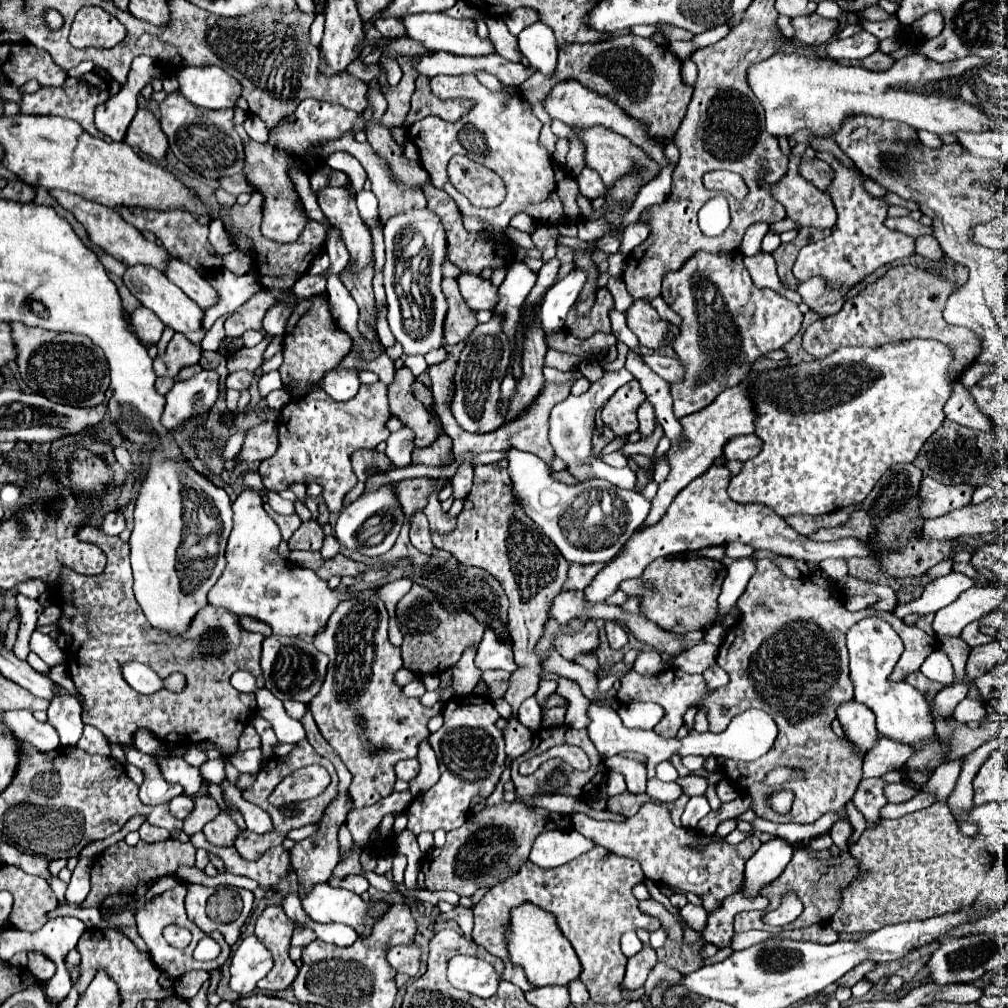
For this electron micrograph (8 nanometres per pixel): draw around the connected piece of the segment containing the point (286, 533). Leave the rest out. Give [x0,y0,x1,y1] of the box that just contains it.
[264,503,302,541]

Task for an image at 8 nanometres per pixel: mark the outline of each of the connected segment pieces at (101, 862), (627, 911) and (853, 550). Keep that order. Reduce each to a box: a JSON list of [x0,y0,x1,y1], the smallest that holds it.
[[82,839,196,953],[472,847,660,1005],[584,465,870,603]]

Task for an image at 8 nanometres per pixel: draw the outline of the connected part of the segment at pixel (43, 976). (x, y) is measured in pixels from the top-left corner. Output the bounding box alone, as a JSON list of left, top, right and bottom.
[28,953,56,983]

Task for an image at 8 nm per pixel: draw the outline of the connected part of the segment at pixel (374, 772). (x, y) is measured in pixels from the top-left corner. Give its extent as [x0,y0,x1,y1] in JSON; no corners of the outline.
[308,587,444,807]

